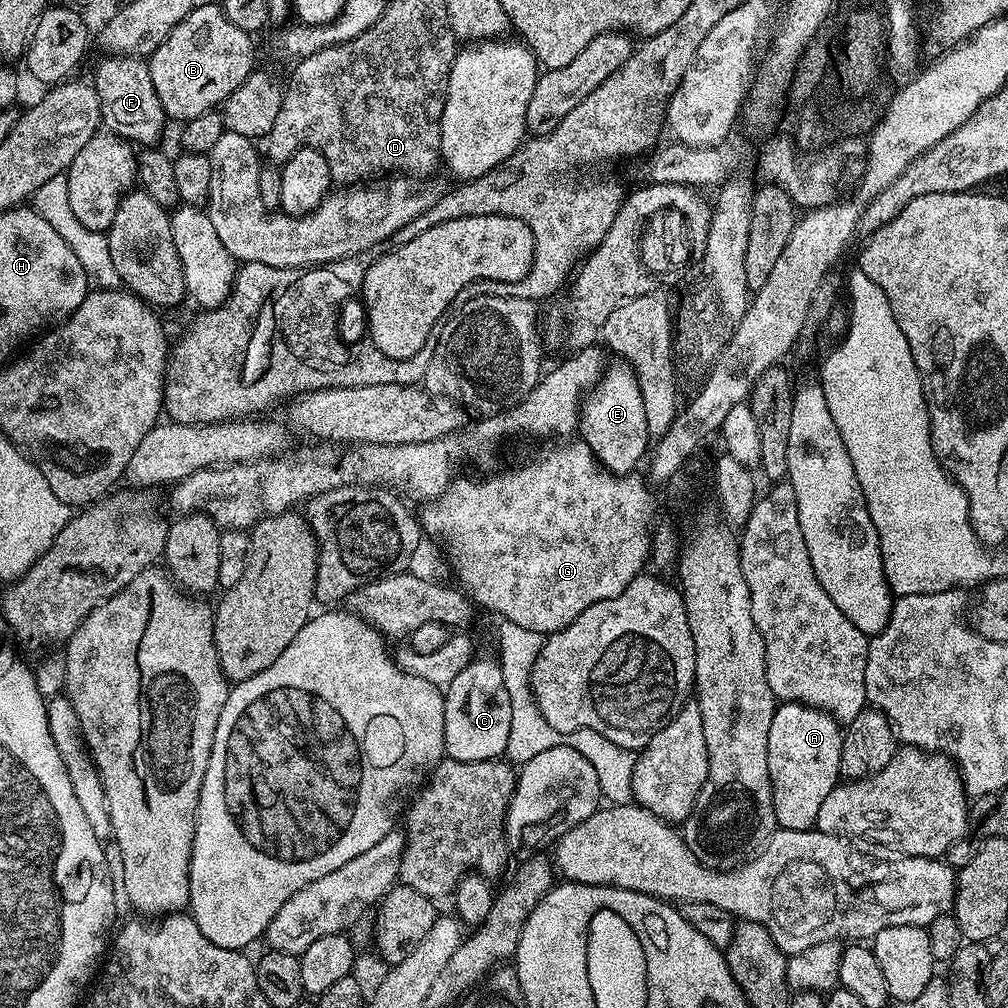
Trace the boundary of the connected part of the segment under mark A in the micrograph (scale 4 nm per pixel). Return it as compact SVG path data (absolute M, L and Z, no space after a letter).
M791 702L777 707L770 722L768 769L774 814L780 828L807 832L815 825L822 802L841 779L843 741L842 725L831 712Z

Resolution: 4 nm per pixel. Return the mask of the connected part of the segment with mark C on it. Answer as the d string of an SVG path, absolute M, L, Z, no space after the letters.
M473 658L462 670L462 674L458 674L458 678L454 678L446 685L444 692L444 754L447 759L457 760L458 762L482 762L483 760L494 760L504 756L506 750L506 738L510 738L510 694L506 694L506 682L502 682L502 670L499 663L495 659L480 660Z

